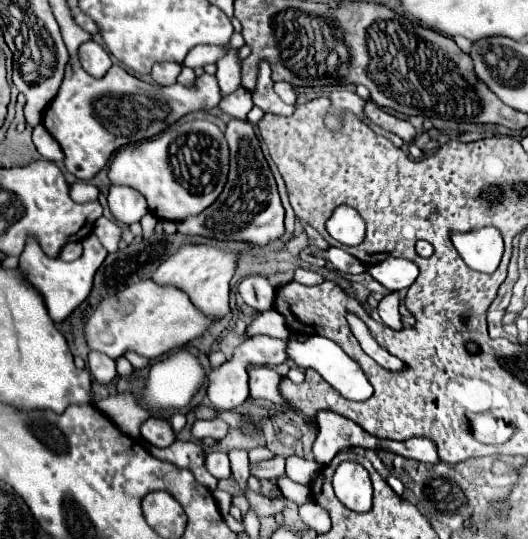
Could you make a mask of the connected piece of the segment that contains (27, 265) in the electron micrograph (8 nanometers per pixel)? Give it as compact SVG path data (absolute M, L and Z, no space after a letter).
M92 233L88 235L84 241L84 253L80 259L72 261L72 263L66 263L66 261L60 261L60 259L50 259L48 255L44 255L44 251L40 251L40 245L34 241L34 239L28 239L26 243L26 249L24 253L20 255L20 263L18 263L18 269L20 273L26 277L26 281L32 283L32 287L42 295L44 299L44 305L48 309L48 315L60 323L64 321L86 297L88 297L88 291L92 289L92 279L94 279L94 273L98 271L98 267L102 265L102 261L106 259L106 249L102 247L102 243L98 241L98 237Z

